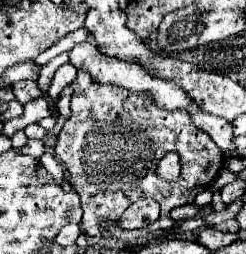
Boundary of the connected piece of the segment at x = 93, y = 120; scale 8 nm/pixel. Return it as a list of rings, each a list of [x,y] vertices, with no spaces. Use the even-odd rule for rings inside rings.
[[[97,82],[79,96],[73,94],[71,118],[57,138],[55,156],[65,164],[67,182],[81,198],[81,232],[97,238],[103,238],[99,230],[103,218],[117,222],[129,204],[145,196],[159,198],[161,204],[161,218],[149,228],[149,234],[173,228],[177,222],[171,220],[171,210],[191,204],[199,192],[213,184],[225,164],[223,152],[209,134],[193,124],[189,112],[169,112],[159,108],[151,94],[135,94],[121,86]],[[167,152],[177,152],[181,160],[181,174],[171,182],[161,180],[155,172]]]

